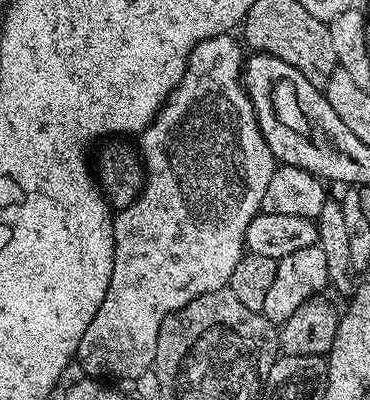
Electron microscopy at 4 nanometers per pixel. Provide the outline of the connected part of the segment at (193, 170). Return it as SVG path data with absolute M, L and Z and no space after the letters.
M223 33L198 43L194 47L194 51L190 51L188 66L184 72L184 78L180 81L180 86L168 96L155 119L144 128L143 133L139 134L138 156L144 163L144 189L136 196L133 205L128 205L115 214L112 223L114 260L112 260L112 270L110 271L110 287L106 291L106 297L102 299L102 305L98 307L94 319L90 319L90 323L82 335L78 354L78 365L80 361L81 367L85 369L83 372L89 378L128 377L128 379L135 379L147 369L153 368L156 359L158 331L168 315L176 312L186 303L190 303L190 299L198 299L198 295L206 295L210 291L225 288L230 275L234 275L234 267L238 267L240 258L246 252L244 236L251 220L261 212L262 195L266 195L266 187L270 187L270 179L278 167L278 162L256 122L256 112L242 80L242 57L240 61L242 45L237 38L237 42L234 38L232 33Z

